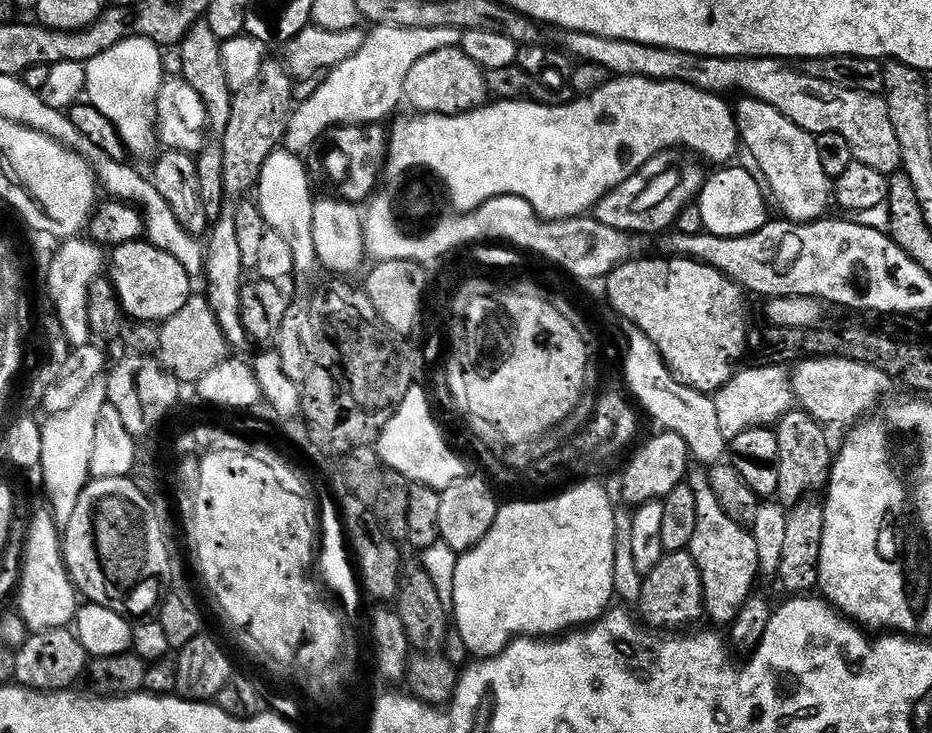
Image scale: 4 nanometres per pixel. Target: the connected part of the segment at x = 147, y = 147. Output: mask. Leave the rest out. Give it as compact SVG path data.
M130 38L106 54L84 65L87 103L92 104L118 130L125 149L136 156L148 156L158 148L156 130L156 100L166 79L161 49L146 38Z

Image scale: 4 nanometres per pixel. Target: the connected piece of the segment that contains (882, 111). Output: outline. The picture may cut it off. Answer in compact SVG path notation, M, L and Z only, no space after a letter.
M585 32L567 33L568 39L567 51L580 56L581 61L606 66L606 70L611 72L613 77L637 76L647 80L673 80L689 84L691 88L697 88L703 92L712 92L716 96L723 97L724 92L738 92L745 97L752 97L776 107L780 114L784 114L788 120L800 126L814 136L820 136L823 133L837 133L846 141L849 155L859 164L870 166L871 169L878 170L887 176L895 175L901 167L901 152L898 137L894 131L890 112L888 110L885 97L877 95L874 92L862 92L846 90L844 87L834 86L830 82L822 82L821 79L810 78L803 71L794 71L785 64L783 60L769 60L767 58L741 58L731 60L725 56L695 56L686 54L678 50L669 48L659 48L649 44L639 44L629 40L611 40L605 36L591 36Z

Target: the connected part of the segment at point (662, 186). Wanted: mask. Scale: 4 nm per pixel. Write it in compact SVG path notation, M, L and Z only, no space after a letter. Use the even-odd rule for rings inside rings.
M659 156L643 165L636 176L637 181L642 181L638 188L634 189L633 179L627 180L600 200L596 207L597 223L629 234L660 231L663 233L671 229L677 217L683 215L687 209L685 207L690 200L693 201L699 195L706 183L706 175L704 176L699 163L670 164L666 159L668 158Z

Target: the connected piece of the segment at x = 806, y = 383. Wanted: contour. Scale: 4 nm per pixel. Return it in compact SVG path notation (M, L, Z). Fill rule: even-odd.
M821 356L799 361L793 367L791 382L799 407L825 426L855 425L872 414L880 395L894 388L894 382L882 370L853 360L842 360L839 356Z

